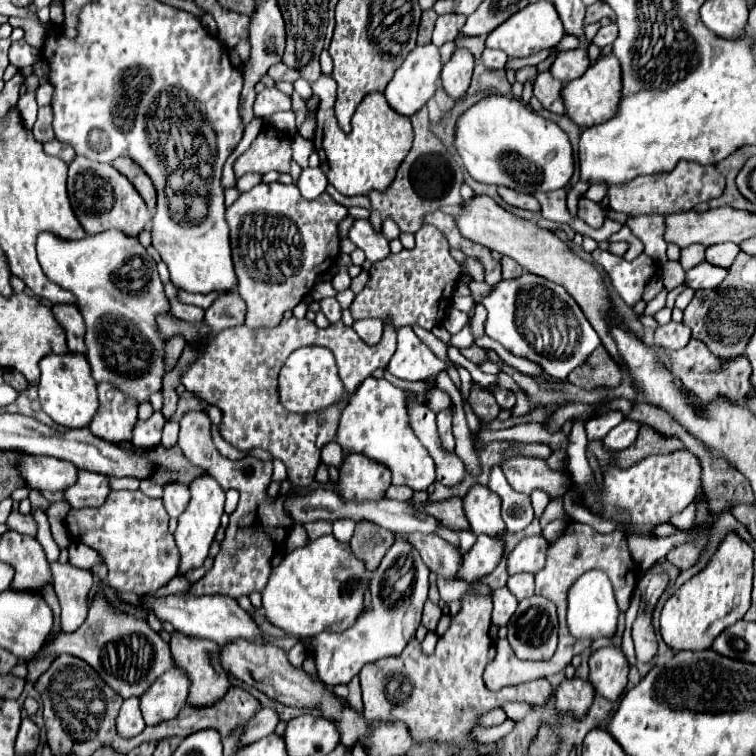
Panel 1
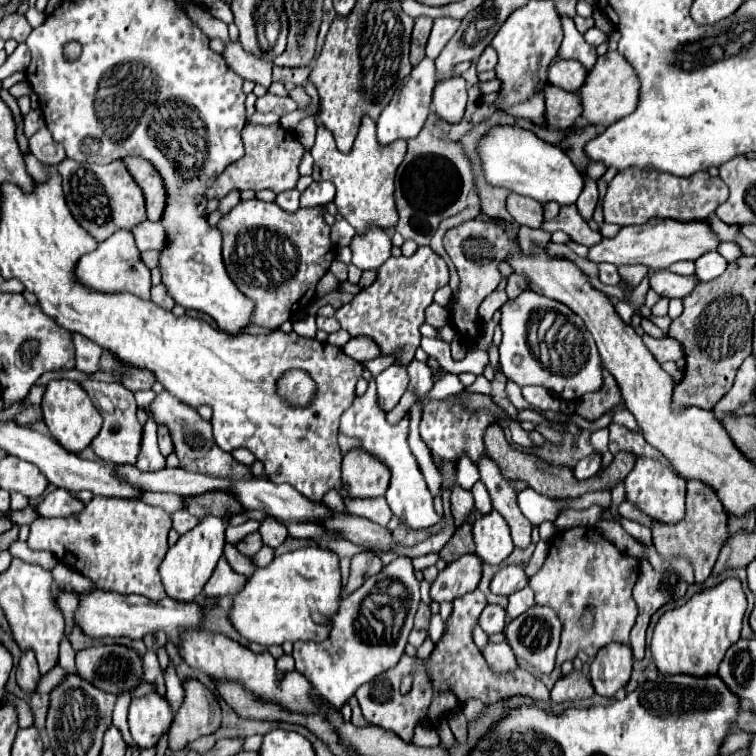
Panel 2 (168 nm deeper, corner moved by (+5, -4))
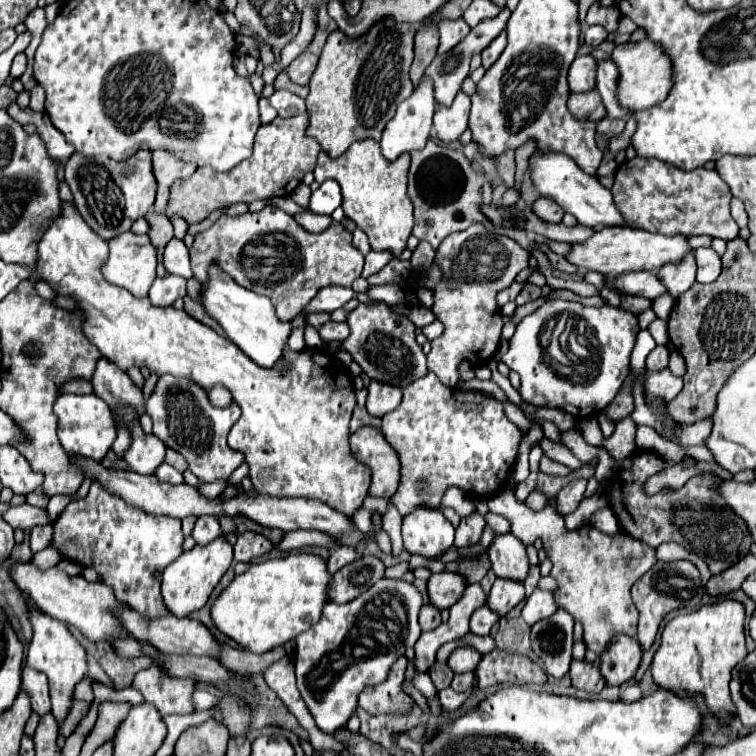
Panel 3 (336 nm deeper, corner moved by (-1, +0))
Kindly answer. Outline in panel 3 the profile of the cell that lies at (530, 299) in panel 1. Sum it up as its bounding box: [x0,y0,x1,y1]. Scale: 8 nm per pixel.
[498,300,638,418]

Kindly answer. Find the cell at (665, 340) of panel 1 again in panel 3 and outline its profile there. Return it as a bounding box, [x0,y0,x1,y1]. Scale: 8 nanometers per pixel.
[646,346,668,372]

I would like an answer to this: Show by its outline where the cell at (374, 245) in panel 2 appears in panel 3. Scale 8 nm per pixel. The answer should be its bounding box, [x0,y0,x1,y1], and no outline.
[362,252,392,278]

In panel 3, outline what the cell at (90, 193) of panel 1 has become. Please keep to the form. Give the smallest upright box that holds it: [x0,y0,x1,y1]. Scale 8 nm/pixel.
[66,150,156,242]

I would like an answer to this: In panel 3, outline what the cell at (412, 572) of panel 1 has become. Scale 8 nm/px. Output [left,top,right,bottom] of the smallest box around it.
[296,578,422,734]

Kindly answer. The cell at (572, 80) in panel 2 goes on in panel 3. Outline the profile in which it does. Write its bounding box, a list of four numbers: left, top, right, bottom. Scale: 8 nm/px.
[568,56,598,92]

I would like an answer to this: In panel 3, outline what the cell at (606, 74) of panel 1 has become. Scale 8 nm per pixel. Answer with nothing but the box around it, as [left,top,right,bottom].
[612,38,674,112]

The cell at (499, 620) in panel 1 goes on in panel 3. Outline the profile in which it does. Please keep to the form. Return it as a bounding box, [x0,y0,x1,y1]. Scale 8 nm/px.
[470,606,498,636]

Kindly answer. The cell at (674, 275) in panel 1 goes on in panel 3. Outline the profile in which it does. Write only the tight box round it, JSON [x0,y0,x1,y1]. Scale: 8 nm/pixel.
[620,296,652,316]

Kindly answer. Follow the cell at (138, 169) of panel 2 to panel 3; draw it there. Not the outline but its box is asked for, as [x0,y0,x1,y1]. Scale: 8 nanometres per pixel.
[152,150,196,212]

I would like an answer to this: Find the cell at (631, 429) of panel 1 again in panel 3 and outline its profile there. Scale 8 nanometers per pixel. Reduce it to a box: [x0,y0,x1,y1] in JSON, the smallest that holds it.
[554,480,586,516]

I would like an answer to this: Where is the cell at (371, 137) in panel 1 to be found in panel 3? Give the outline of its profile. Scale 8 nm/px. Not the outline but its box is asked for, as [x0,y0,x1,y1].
[314,138,414,258]

